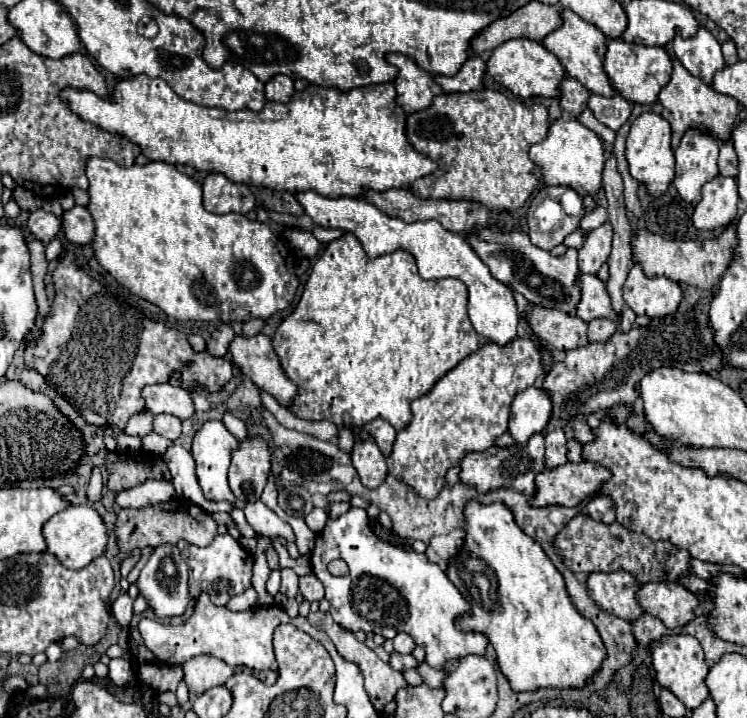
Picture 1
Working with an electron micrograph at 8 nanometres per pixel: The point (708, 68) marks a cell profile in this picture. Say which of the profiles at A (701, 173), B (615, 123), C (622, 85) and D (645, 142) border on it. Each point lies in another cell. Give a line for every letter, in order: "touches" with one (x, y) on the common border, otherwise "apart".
A: apart
B: apart
C: touches (671, 51)
D: apart

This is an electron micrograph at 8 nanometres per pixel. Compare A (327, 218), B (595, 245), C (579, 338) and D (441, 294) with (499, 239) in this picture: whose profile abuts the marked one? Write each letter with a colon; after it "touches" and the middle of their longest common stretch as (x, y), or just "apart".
A: touches (484, 263)
B: touches (578, 263)
C: touches (554, 309)
D: apart

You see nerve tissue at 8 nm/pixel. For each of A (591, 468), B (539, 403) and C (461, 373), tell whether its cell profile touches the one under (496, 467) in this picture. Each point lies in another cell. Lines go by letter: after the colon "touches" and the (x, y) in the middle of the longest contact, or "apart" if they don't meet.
A: touches (535, 483)
B: touches (528, 440)
C: touches (476, 451)

